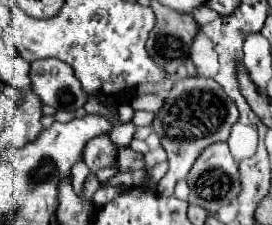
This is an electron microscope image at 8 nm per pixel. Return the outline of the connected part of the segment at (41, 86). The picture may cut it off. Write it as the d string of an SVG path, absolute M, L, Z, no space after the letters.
M56 58L34 60L30 64L30 82L32 92L42 100L42 104L54 108L74 112L88 100L88 94L72 74L72 68Z

